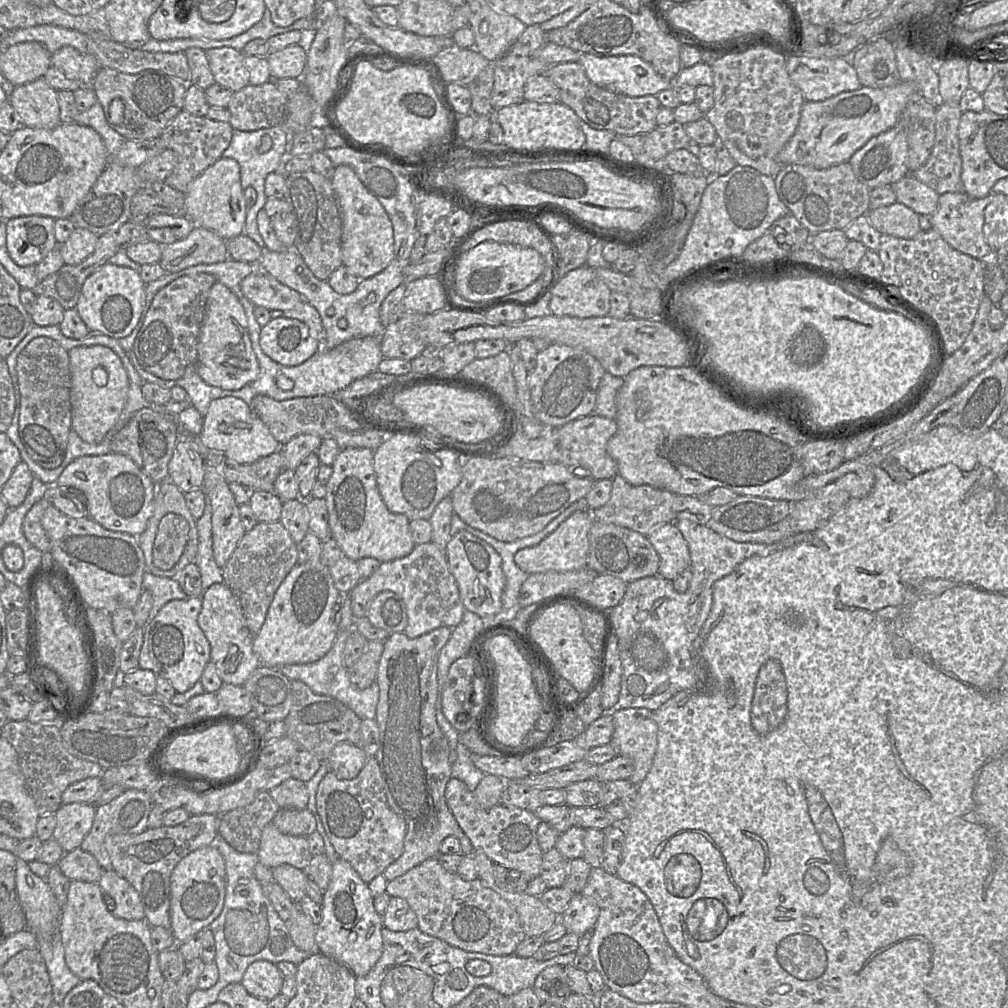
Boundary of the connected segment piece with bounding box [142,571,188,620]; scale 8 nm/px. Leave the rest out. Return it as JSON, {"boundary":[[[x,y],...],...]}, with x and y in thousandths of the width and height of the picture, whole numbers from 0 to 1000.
{"boundary":[[[144,566],[141,583],[147,585],[151,591],[151,602],[147,615],[154,612],[157,606],[170,595],[184,595],[187,591],[181,585],[178,578],[167,572],[160,572]]]}

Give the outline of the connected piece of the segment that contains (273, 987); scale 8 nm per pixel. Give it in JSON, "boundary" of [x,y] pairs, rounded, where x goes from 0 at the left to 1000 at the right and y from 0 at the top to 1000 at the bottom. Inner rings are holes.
{"boundary":[[[256,952],[245,959],[239,976],[247,986],[268,993],[279,985],[282,970],[274,956]]]}

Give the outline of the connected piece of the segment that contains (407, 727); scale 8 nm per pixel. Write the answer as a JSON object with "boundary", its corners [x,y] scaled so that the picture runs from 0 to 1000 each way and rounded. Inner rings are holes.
{"boundary":[[[442,621],[414,633],[393,627],[381,636],[373,672],[376,694],[372,714],[377,725],[377,739],[372,752],[384,797],[404,819],[399,848],[380,865],[384,874],[399,869],[426,851],[435,850],[437,837],[444,829],[456,834],[458,848],[470,848],[466,832],[441,794],[448,764],[446,741],[433,712],[435,653],[447,627],[448,623]]]}

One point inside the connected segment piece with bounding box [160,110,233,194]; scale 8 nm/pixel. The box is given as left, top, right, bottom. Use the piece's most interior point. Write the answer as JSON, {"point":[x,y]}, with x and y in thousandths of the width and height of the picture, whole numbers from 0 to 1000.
{"point":[197,141]}

